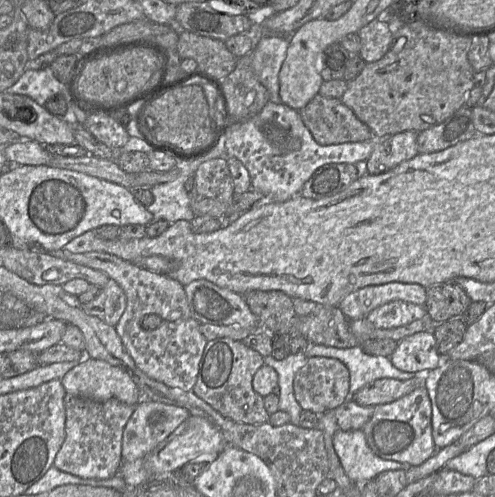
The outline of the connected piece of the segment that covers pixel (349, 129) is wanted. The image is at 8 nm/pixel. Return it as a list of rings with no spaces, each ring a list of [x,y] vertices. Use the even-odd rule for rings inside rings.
[[[317,94],[298,111],[304,125],[320,145],[363,142],[373,134],[340,99]]]

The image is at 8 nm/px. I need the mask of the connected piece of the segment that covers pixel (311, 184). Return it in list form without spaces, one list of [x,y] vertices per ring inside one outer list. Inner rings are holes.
[[[325,164],[305,182],[300,195],[313,200],[330,197],[346,189],[359,177],[354,164]]]

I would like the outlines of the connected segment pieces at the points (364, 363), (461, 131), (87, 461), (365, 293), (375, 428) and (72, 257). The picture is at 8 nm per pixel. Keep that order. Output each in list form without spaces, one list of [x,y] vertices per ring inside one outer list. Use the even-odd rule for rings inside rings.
[[[311,344],[304,354],[307,358],[337,358],[344,363],[350,373],[349,399],[359,389],[377,379],[394,378],[409,380],[416,376],[413,372],[404,372],[397,369],[389,357],[368,355],[363,351],[361,346],[337,348]]]
[[[464,105],[441,124],[418,133],[418,154],[445,150],[476,135],[472,109]]]
[[[66,394],[65,440],[53,466],[66,473],[87,479],[109,479],[118,474],[122,457],[122,438],[125,425],[136,405],[118,399],[106,401]]]
[[[390,282],[366,286],[344,297],[338,308],[348,320],[366,318],[374,309],[396,300],[424,306],[427,289],[419,284]]]
[[[425,385],[387,404],[374,406],[371,418],[362,427],[371,450],[382,459],[409,463],[412,467],[424,463],[438,449],[432,434],[432,405]]]
[[[61,250],[54,254],[64,260],[99,270],[111,281],[119,284],[125,292],[127,304],[115,329],[126,351],[149,377],[169,387],[184,391],[193,389],[197,380],[199,363],[208,340],[200,331],[201,323],[191,317],[184,286],[181,283],[168,275],[143,269],[132,262],[105,252],[73,254]],[[148,314],[157,314],[163,319],[158,328],[143,329],[141,322]]]

